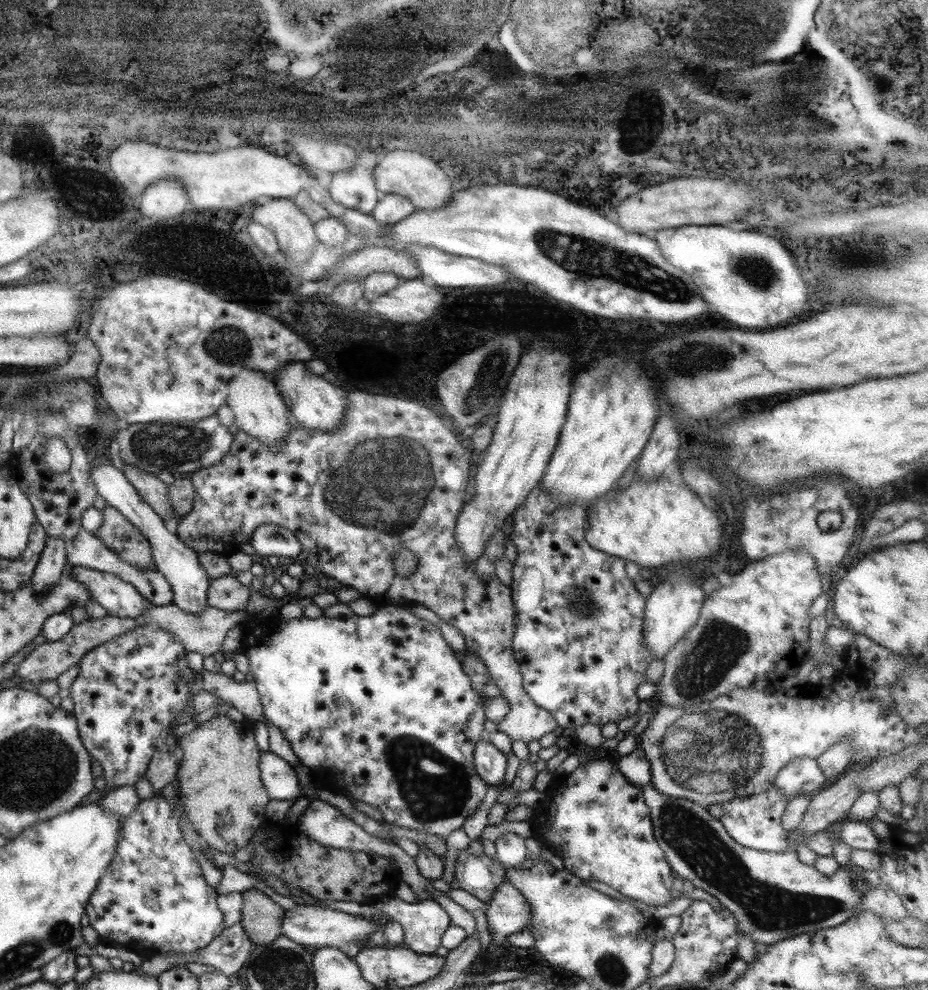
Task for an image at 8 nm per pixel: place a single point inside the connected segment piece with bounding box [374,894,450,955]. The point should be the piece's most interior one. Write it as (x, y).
(424, 922)

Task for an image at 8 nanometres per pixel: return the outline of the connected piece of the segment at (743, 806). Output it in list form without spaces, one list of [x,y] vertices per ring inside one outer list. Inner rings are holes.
[[[776,785],[764,793],[753,794],[749,797],[736,797],[708,806],[709,813],[720,821],[728,835],[743,847],[762,852],[784,852],[788,849],[788,832],[782,829],[782,814],[790,798],[778,791]]]

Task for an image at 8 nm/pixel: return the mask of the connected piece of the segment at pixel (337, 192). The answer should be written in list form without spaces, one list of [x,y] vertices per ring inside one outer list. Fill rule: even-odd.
[[[364,150],[358,152],[356,164],[350,170],[334,173],[327,188],[332,201],[345,208],[371,215],[381,196],[375,186],[376,160],[378,160],[376,152]]]

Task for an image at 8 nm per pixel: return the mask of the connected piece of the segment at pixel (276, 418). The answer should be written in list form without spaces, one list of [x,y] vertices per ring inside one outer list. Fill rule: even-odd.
[[[244,369],[240,373],[236,373],[228,381],[226,404],[233,412],[235,423],[238,425],[239,430],[244,431],[251,438],[256,438],[266,447],[276,445],[295,428],[290,410],[284,404],[278,388],[262,371]]]

